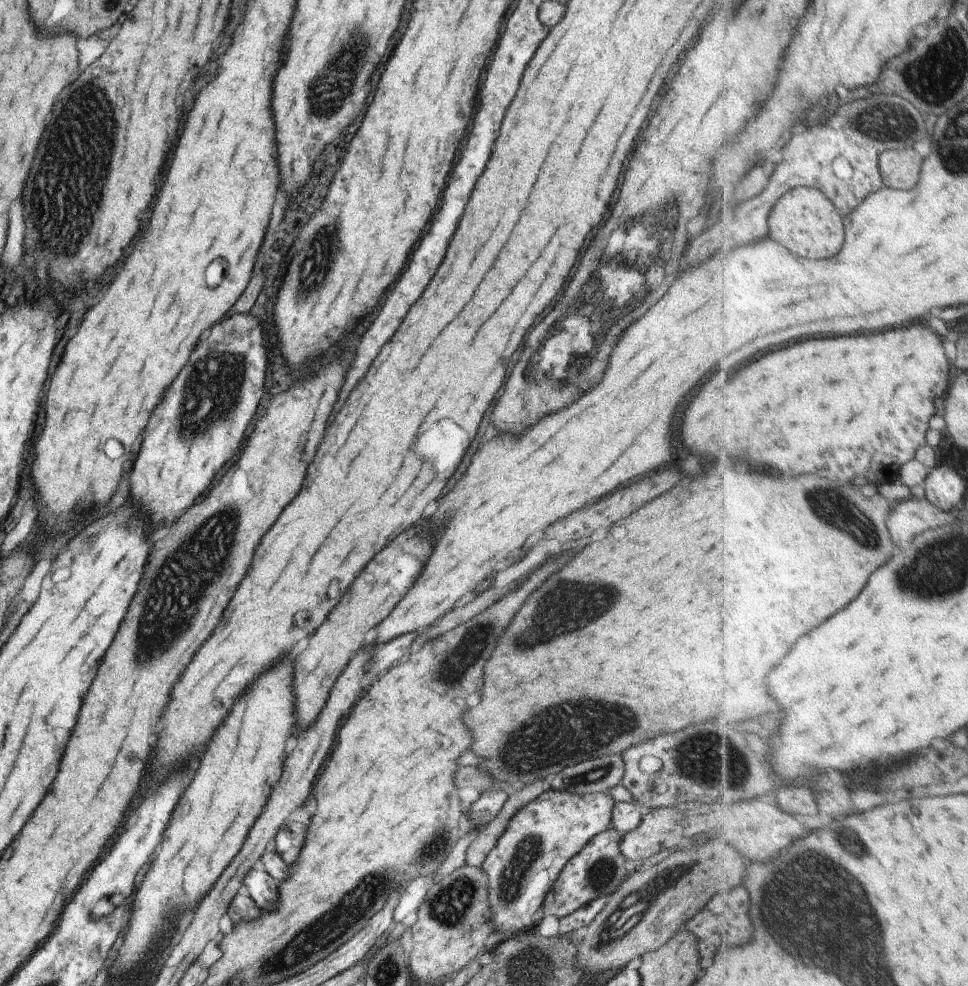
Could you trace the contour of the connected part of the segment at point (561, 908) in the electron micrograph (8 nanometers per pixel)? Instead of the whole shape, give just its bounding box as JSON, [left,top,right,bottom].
[542,831,626,919]

